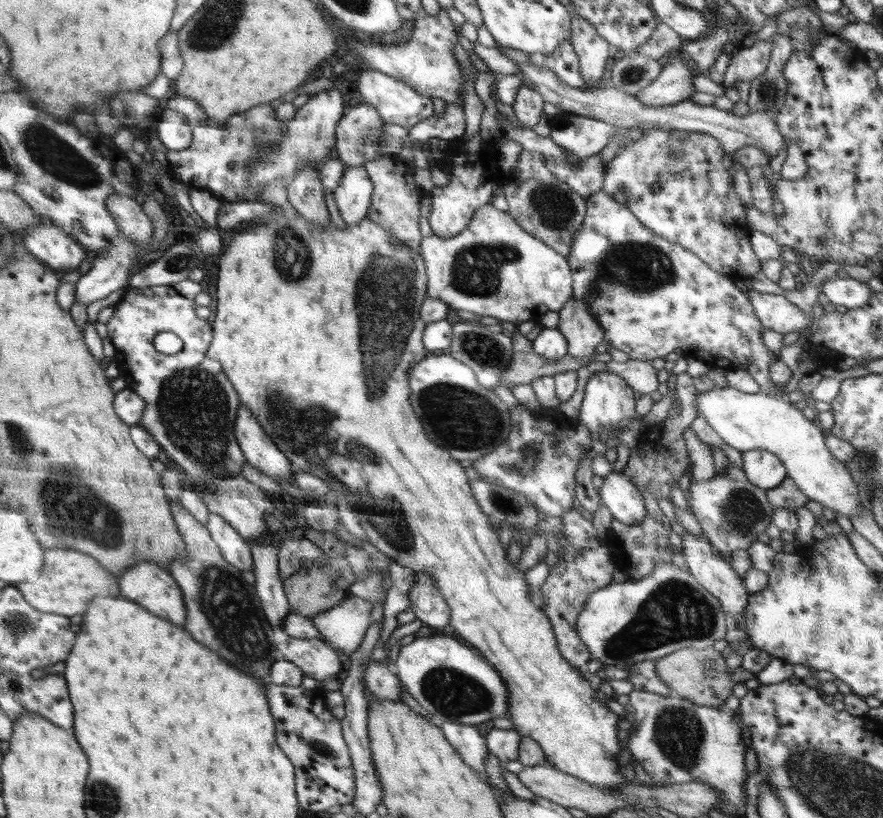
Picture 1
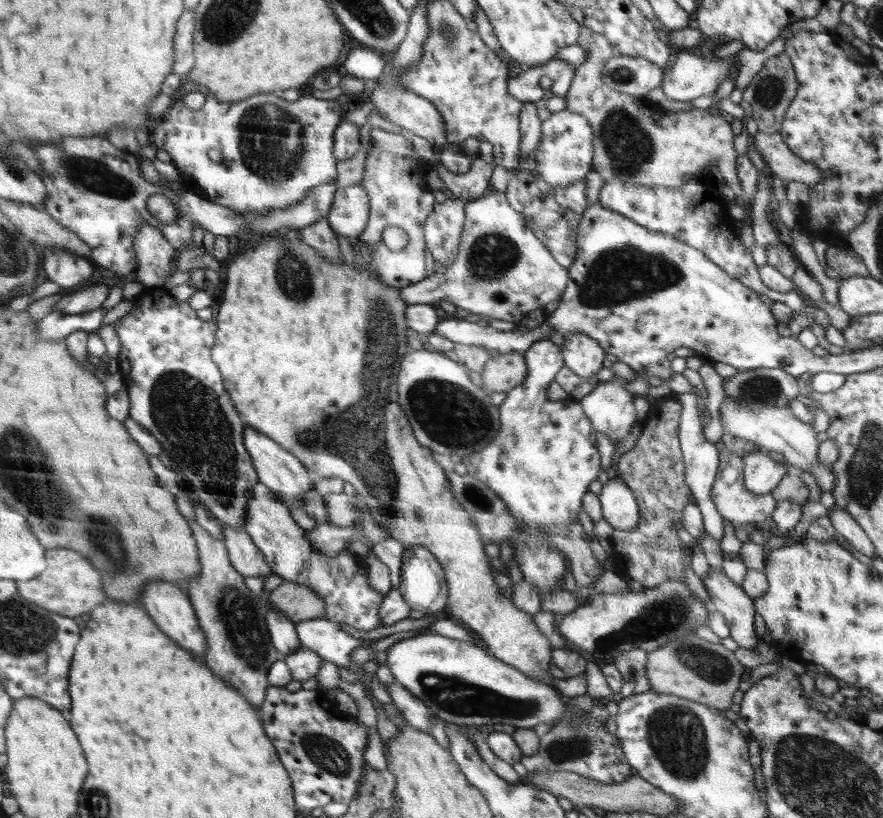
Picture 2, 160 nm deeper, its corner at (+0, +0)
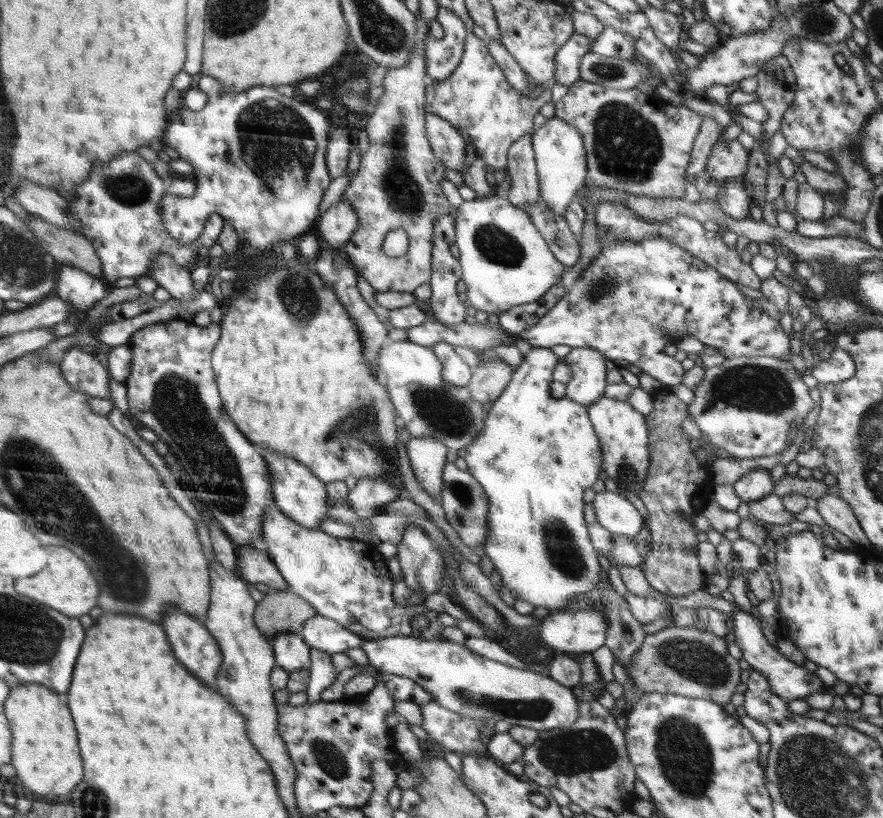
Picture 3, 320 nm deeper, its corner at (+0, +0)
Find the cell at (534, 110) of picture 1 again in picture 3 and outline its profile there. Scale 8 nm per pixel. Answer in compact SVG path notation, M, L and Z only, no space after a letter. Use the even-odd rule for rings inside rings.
M531 134L511 144L507 157L505 169L512 180L508 202L520 210L525 210L529 204L539 199L539 178Z

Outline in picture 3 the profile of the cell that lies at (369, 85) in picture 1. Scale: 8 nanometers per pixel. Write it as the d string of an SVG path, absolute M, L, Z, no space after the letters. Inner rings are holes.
M427 112L426 117L426 134L427 134L427 139L429 140L430 146L432 147L433 153L444 163L444 166L446 168L450 168L450 170L456 170L456 172L461 172L461 174L463 174L463 179L464 179L464 174L466 174L466 172L468 171L468 164L466 163L466 145L467 145L467 139L465 136L463 136L462 134L460 134L458 129L455 129L452 124L450 124L450 122L448 122L447 120L444 120L443 118L440 118L440 116L436 115L436 114L432 114L431 112Z

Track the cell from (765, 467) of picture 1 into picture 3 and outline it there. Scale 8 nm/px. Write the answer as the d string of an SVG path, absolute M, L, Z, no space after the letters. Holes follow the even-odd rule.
M754 469L738 478L733 487L742 502L756 502L772 495L775 483L772 481L770 470Z

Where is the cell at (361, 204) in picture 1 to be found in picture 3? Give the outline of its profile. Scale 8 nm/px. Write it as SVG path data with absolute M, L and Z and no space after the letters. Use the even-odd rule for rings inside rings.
M347 198L331 205L320 215L318 234L331 248L344 249L358 226L358 217Z

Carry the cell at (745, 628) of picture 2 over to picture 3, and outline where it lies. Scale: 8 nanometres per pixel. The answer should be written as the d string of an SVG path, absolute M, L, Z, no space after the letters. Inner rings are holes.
M734 609L732 613L733 628L735 630L735 643L742 651L742 658L748 662L750 669L755 669L760 672L770 683L770 690L780 698L783 698L788 703L796 698L805 698L810 694L816 694L821 690L828 689L830 693L835 694L833 689L827 687L817 675L809 673L801 665L796 665L793 661L784 657L780 652L766 639L762 633L760 620L754 617L751 613L742 611L741 609Z

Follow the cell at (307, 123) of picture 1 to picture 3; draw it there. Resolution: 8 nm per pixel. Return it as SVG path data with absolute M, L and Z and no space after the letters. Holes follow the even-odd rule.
M198 75L194 86L208 95L208 102L200 110L184 106L176 110L167 128L164 144L174 148L182 159L192 164L192 179L198 190L192 197L168 193L161 198L160 214L167 232L182 245L190 246L203 234L209 216L218 214L237 230L240 246L250 246L244 252L246 256L256 256L272 248L274 243L292 242L292 238L304 234L316 220L318 204L330 184L327 164L324 164L330 124L323 110L308 100L296 102L275 87L251 86L242 92L223 92L221 82L208 75Z

